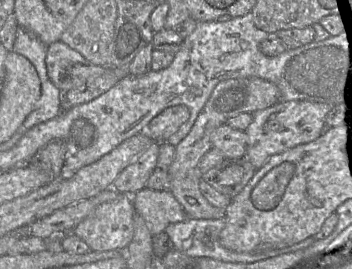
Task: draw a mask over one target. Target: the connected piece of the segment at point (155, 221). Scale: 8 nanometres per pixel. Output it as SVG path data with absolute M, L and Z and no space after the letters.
M145 187L133 195L133 204L153 236L165 232L169 224L183 222L188 218L181 204L168 189L153 190Z

